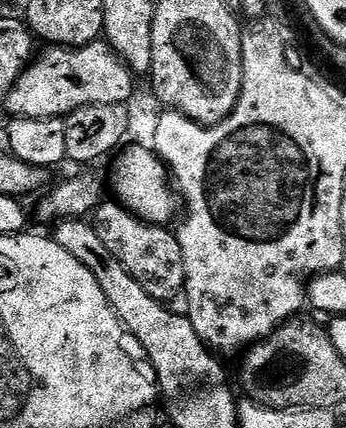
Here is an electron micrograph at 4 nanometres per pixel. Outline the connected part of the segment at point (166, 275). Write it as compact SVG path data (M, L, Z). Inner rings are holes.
M116 200L102 201L91 215L91 225L99 240L103 240L103 248L107 248L107 252L111 252L123 268L127 268L132 278L139 280L139 288L143 288L143 292L147 292L156 302L172 303L172 298L184 291L183 248L169 226L145 222Z

